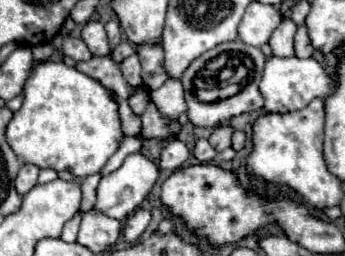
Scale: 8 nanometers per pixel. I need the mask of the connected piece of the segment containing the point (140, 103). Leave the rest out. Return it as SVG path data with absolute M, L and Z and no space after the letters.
M138 87L138 89L140 89L140 93L136 93L136 97L130 97L128 105L136 115L142 115L144 113L144 93L146 93L146 89L144 87Z

